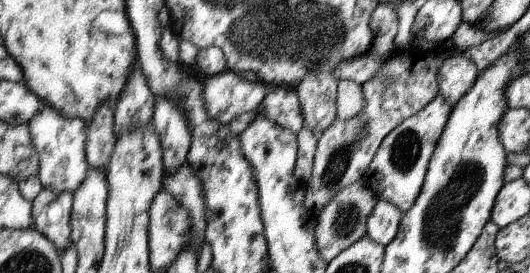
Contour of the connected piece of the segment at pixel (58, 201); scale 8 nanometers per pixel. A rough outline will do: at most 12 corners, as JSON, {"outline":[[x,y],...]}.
{"outline":[[42,189],[33,227],[59,252],[71,244],[73,194]]}

